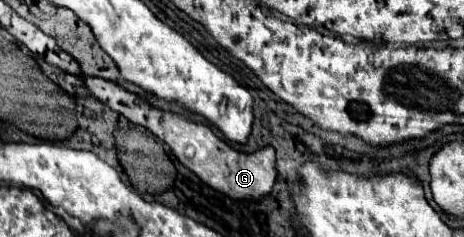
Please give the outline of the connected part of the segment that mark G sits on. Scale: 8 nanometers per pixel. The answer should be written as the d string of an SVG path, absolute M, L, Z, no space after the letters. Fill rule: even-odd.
M123 107L123 109L133 109L131 113L119 113L127 117L131 123L147 127L155 137L165 141L171 151L177 155L177 159L189 167L201 181L205 181L209 187L229 195L231 199L261 199L267 195L275 183L277 169L275 169L275 151L271 147L265 147L261 151L255 151L251 155L235 151L229 147L225 141L221 141L209 125L195 123L191 119L185 119L183 115L177 113L167 113L157 107ZM193 147L195 155L187 157L185 149Z

